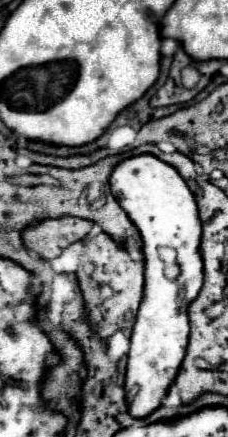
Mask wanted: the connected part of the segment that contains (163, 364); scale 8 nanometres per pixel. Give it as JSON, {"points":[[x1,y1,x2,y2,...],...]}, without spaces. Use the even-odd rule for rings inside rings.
{"points":[[142,154,122,160,110,176,114,198,128,214,130,222,142,236,144,254,144,296,136,316,136,324,130,338,128,370,126,370,126,400,134,418,144,418,154,412,170,384,174,382,184,352,188,346,188,306,198,296,204,284,204,268,200,256,202,222,196,216,196,200,184,178,170,164,156,156],[158,246,176,250,176,262,180,272,174,280,168,280,162,272,162,260,158,258]]}

